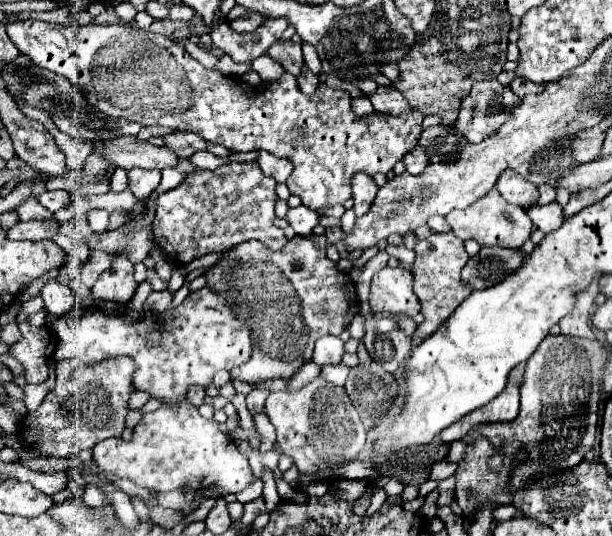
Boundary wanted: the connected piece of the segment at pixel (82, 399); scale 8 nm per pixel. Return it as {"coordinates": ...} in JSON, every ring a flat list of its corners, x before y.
{"coordinates":[[130,357,106,359,94,365,66,359,56,363,56,385,44,397,42,405,26,415,18,427,18,439,24,449,54,457,76,455,82,449,92,449,108,437,120,437,128,413,134,361]]}

